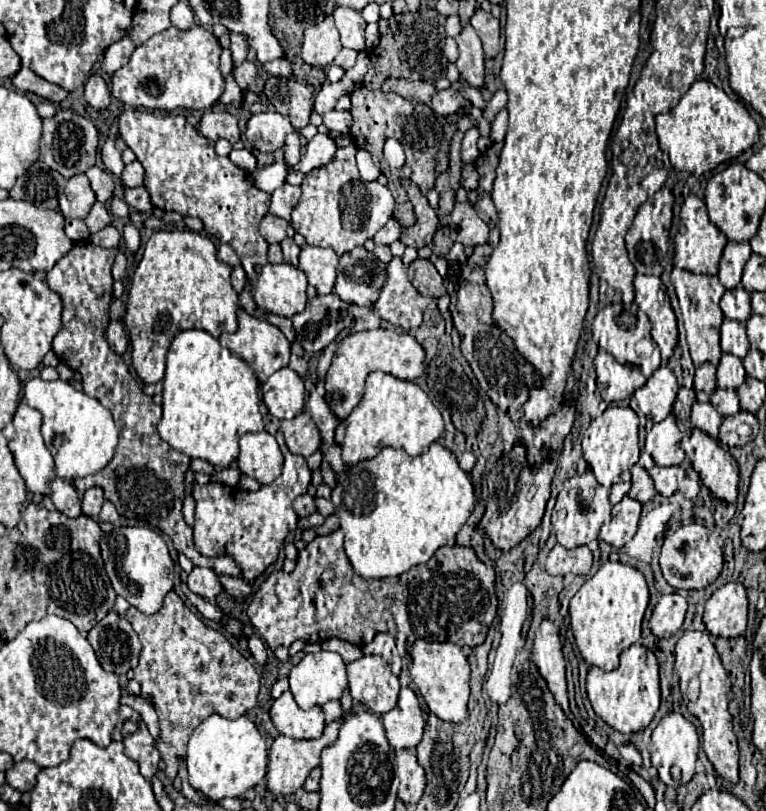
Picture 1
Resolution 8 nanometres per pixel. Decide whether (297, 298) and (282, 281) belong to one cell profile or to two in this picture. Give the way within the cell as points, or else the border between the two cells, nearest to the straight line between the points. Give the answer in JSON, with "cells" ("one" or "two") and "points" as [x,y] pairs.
{"cells":"one","points":[[288,291]]}

